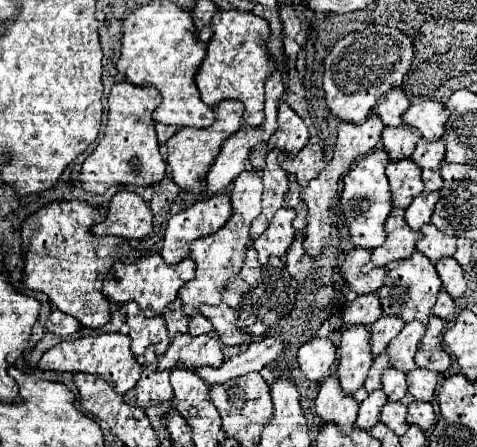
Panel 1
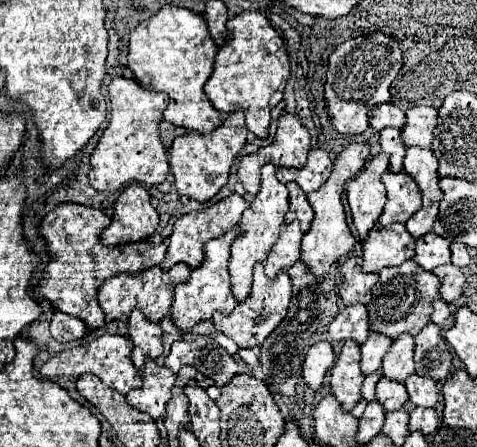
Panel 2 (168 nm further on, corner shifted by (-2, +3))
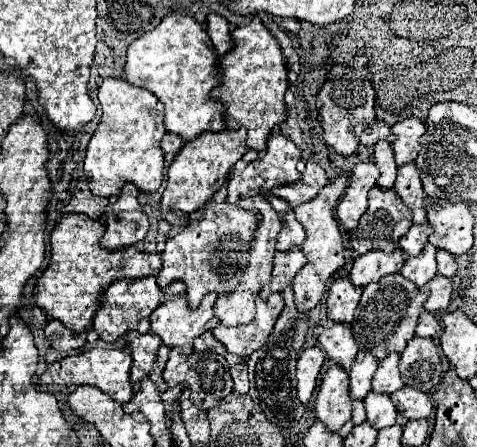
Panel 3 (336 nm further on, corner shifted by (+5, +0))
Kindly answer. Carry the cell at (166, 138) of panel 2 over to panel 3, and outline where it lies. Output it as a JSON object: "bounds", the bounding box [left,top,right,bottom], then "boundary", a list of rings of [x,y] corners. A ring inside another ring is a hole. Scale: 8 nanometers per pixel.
{"bounds":[162,133,184,161],"boundary":[[[166,133],[164,137],[162,137],[162,151],[164,151],[164,155],[166,155],[166,161],[170,161],[176,153],[178,153],[178,149],[184,145],[184,139],[180,137],[180,135],[174,135],[174,133]]]}

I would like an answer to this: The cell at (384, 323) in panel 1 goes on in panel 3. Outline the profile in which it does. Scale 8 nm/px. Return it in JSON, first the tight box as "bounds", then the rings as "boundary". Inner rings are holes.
{"bounds":[350,351,378,399],"boundary":[[[358,351],[350,369],[350,397],[364,399],[372,389],[372,377],[376,373],[378,359],[368,351]]]}

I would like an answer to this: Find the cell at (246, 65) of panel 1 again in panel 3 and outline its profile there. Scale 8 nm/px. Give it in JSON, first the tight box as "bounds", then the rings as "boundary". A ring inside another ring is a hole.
{"bounds":[212,15,288,151],"boundary":[[[258,15],[244,27],[232,31],[234,47],[220,59],[220,85],[214,87],[212,99],[226,105],[224,123],[228,129],[246,127],[248,129],[248,147],[256,151],[266,149],[266,137],[280,127],[286,119],[284,93],[288,89],[286,79],[286,59],[280,51],[280,45],[264,27]]]}

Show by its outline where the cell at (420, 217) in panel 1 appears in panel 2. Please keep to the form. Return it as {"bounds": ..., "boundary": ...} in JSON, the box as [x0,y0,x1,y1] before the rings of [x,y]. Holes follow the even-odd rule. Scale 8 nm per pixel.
{"bounds":[405,204,437,238],"boundary":[[[437,204],[433,206],[425,206],[421,208],[405,226],[407,226],[407,232],[413,236],[413,238],[421,238],[423,234],[429,234],[433,230],[433,222],[437,218]]]}

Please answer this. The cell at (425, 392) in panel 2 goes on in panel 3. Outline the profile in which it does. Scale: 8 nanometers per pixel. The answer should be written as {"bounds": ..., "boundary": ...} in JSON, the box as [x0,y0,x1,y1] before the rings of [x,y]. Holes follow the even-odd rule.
{"bounds":[390,385,432,419],"boundary":[[[404,385],[390,397],[392,397],[396,409],[400,411],[400,415],[404,415],[406,419],[428,419],[432,413],[432,401],[420,389]]]}

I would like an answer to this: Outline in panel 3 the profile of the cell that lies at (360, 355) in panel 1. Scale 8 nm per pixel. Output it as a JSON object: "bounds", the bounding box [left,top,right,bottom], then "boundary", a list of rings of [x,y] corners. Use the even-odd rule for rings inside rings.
{"bounds":[316,363,352,431],"boundary":[[[332,363],[322,375],[322,383],[316,397],[316,417],[330,429],[338,431],[350,421],[352,399],[348,393],[348,373],[344,367]]]}

